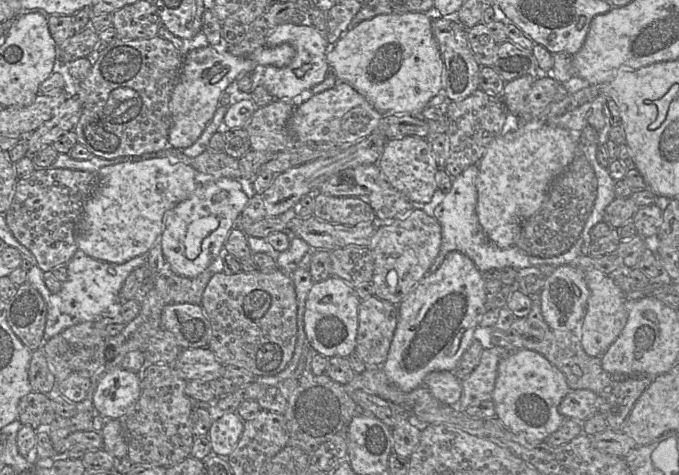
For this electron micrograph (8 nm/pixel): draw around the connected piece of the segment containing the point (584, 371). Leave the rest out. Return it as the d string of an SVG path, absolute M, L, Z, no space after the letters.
M534 294L531 298L531 310L528 315L521 318L516 318L510 328L506 331L499 331L495 328L484 328L478 326L474 332L474 339L478 340L483 349L502 347L508 354L515 353L516 351L527 349L535 351L544 356L550 363L556 366L565 376L566 382L570 390L588 389L597 395L607 387L614 379L622 379L624 377L613 377L602 368L602 357L591 357L585 353L582 348L581 340L578 339L571 332L553 331L544 321L541 313L541 299L540 294Z

